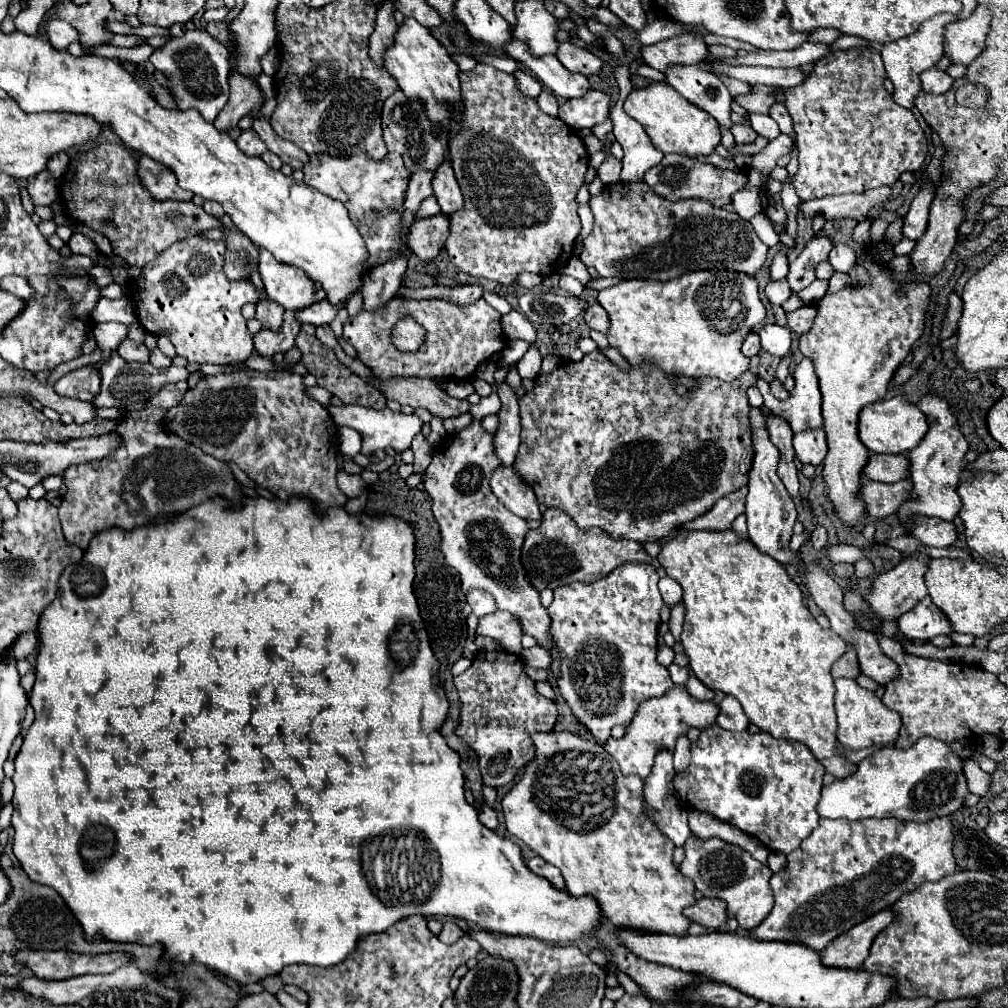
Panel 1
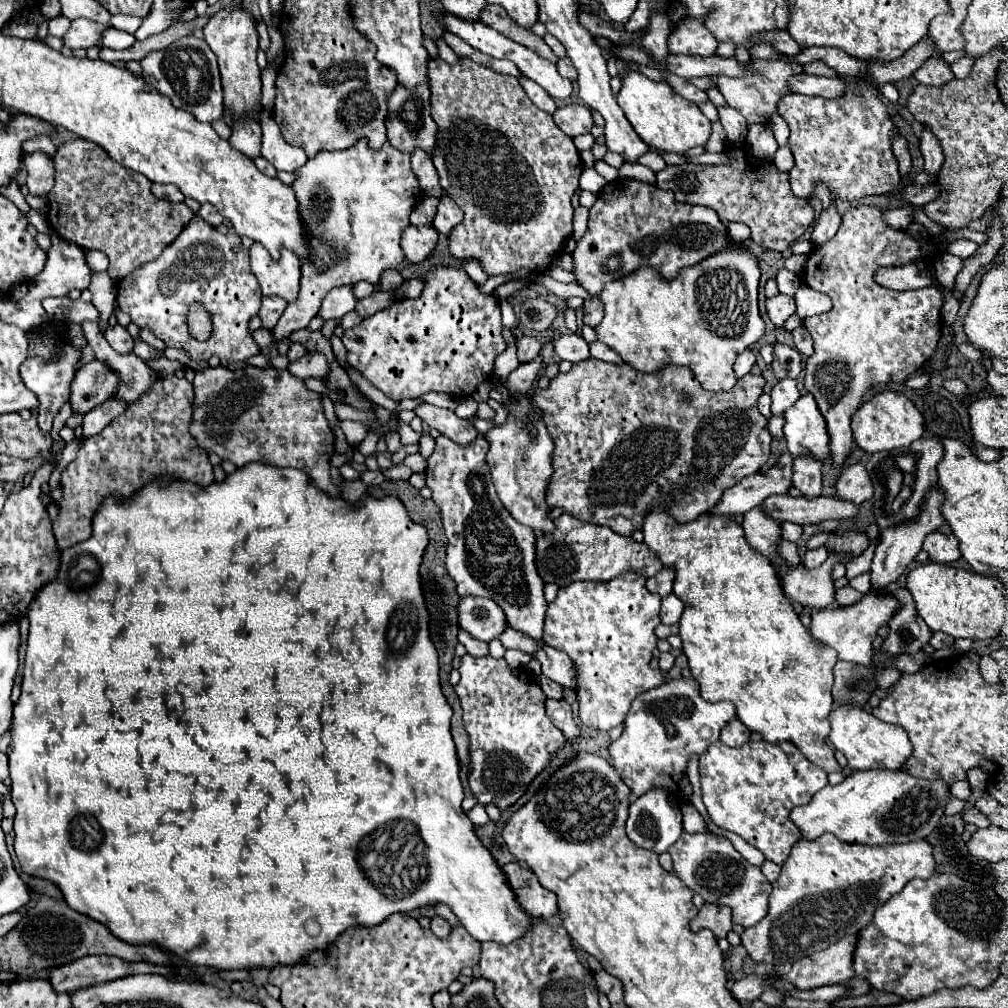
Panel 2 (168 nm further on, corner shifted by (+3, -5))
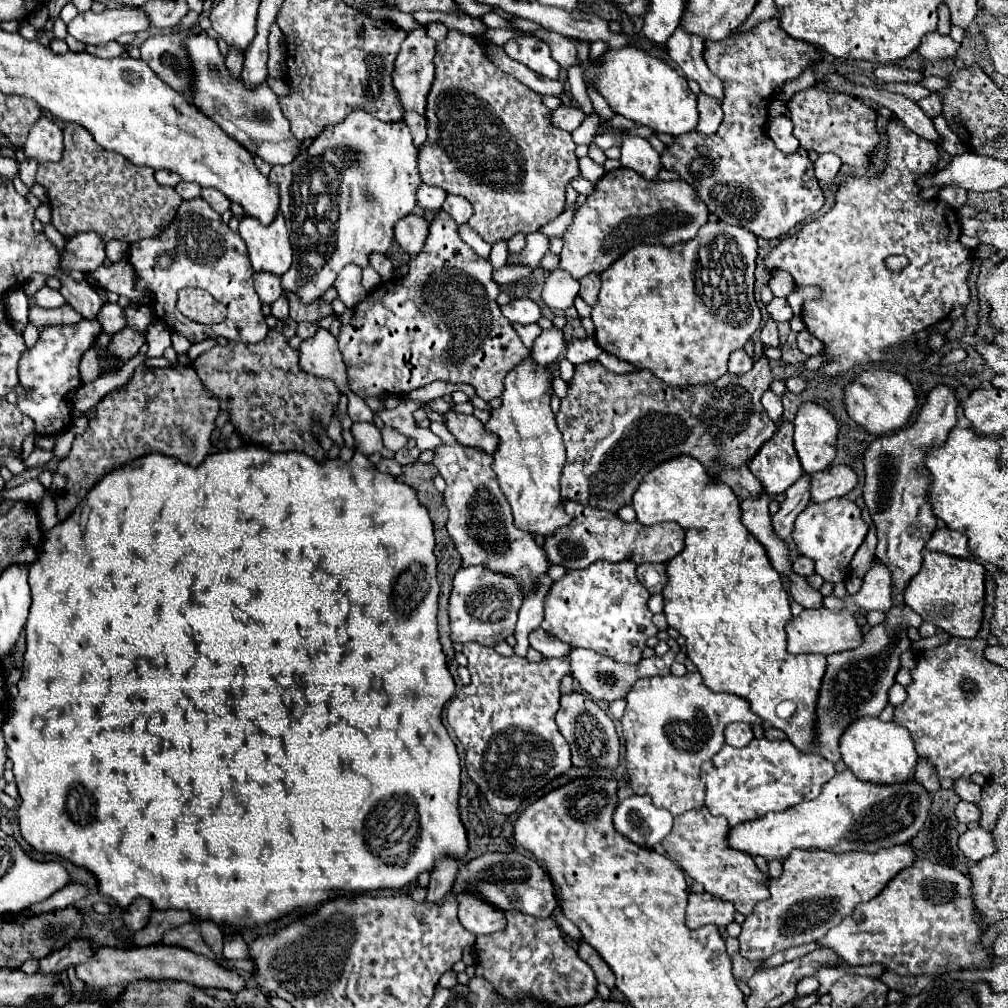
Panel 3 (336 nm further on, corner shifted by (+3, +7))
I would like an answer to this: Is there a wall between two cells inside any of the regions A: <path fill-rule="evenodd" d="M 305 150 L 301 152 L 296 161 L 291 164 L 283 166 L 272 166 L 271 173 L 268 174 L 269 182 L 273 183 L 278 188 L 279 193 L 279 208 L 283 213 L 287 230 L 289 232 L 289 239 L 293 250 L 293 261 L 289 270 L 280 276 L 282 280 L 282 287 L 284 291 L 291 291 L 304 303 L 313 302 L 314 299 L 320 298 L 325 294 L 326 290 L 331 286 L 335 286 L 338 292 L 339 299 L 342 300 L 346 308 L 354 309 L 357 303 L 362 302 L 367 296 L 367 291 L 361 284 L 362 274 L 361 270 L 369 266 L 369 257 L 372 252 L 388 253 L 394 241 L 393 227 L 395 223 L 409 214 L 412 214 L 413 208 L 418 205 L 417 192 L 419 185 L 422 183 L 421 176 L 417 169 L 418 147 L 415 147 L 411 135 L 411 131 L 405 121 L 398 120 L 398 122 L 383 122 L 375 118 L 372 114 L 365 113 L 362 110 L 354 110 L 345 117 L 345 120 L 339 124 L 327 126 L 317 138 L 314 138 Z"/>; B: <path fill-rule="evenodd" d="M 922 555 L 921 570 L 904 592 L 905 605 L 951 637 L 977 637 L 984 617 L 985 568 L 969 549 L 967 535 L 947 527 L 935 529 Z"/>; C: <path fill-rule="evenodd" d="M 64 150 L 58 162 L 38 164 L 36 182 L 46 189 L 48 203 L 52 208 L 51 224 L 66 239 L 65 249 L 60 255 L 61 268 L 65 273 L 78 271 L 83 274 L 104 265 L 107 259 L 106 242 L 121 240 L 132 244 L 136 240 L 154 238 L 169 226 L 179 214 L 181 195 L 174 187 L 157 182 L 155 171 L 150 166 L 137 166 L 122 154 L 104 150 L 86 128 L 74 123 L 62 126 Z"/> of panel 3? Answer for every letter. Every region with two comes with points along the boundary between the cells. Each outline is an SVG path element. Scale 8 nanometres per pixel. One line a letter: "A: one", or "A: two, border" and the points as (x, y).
A: two, border (361, 269), (356, 264), (349, 263), (336, 276), (334, 284)
B: two, border (926, 549), (941, 551), (958, 557), (973, 558)
C: two, border (67, 240), (79, 232), (96, 231), (105, 242)

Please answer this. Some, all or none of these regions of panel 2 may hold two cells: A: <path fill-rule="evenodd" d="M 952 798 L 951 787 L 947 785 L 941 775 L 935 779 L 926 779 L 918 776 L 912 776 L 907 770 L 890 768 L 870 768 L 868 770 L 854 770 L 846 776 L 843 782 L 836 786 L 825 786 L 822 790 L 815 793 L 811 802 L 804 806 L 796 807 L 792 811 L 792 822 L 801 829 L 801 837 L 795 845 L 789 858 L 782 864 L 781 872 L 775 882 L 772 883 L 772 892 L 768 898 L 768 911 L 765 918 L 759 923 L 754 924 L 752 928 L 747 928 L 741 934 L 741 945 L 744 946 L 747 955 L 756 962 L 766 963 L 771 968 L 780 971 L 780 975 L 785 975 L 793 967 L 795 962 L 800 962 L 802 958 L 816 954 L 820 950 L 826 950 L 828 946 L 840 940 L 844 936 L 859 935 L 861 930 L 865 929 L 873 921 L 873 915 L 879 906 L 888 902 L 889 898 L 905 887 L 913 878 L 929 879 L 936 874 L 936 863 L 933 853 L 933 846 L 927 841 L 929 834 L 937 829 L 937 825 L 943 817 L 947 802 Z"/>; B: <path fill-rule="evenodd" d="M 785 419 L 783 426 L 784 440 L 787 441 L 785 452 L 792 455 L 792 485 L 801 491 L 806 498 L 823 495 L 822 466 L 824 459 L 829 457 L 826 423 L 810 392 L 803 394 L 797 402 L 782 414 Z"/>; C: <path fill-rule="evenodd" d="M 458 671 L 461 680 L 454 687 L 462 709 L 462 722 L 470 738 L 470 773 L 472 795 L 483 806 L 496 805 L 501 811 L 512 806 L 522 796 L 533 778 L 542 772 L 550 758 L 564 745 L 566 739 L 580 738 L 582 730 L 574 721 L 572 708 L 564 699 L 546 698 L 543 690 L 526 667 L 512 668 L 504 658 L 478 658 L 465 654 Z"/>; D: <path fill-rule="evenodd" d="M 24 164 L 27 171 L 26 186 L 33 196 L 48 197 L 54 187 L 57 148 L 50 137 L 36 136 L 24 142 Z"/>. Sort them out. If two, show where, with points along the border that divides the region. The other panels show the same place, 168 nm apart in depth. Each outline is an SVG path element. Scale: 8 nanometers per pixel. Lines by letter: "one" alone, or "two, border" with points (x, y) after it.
A: two, border (801, 837), (813, 838), (823, 832), (829, 832), (843, 841), (863, 844), (926, 839)
B: two, border (792, 457), (810, 454), (823, 459)
C: two, border (546, 698), (544, 701), (545, 713), (565, 739)
D: two, border (26, 153), (41, 152), (53, 161)

